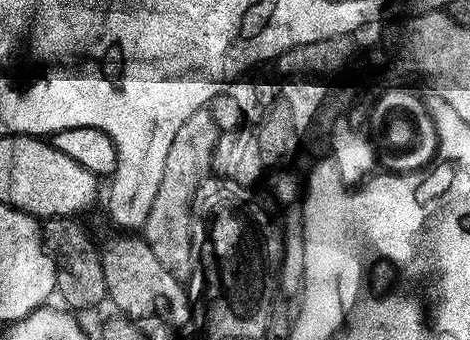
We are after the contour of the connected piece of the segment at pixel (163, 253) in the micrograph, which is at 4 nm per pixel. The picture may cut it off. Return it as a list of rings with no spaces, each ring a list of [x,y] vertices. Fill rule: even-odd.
[[[201,109],[181,121],[181,129],[177,129],[169,145],[169,153],[165,156],[165,173],[161,176],[161,185],[157,185],[157,195],[153,197],[153,205],[149,205],[145,225],[141,228],[141,238],[149,245],[149,249],[153,249],[157,261],[161,261],[161,265],[165,265],[165,269],[169,269],[169,273],[181,281],[186,280],[193,270],[191,202],[197,189],[212,174],[212,161],[220,134],[210,110]]]

